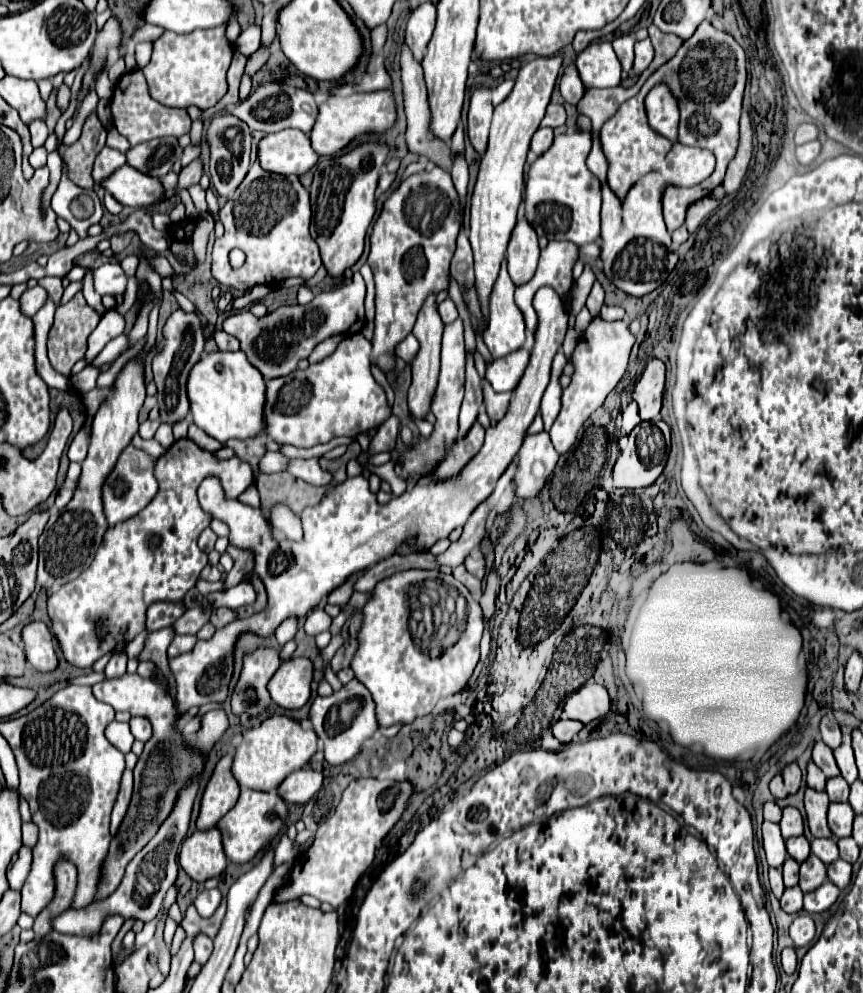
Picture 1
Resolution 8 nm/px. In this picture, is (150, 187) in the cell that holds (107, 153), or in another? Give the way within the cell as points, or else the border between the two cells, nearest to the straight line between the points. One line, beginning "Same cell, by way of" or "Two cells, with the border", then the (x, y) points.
Two cells, with the border (102, 184), (102, 180), (108, 179), (108, 176), (111, 176), (112, 172), (118, 171), (119, 167), (124, 167), (127, 164)

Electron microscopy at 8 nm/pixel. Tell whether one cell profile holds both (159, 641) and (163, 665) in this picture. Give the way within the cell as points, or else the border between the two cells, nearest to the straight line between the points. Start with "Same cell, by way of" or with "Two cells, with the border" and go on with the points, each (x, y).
Same cell, by way of (162, 653)

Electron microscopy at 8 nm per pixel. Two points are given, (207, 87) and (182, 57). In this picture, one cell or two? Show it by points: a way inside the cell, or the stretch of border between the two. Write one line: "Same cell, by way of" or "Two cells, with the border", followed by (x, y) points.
Same cell, by way of (192, 76)

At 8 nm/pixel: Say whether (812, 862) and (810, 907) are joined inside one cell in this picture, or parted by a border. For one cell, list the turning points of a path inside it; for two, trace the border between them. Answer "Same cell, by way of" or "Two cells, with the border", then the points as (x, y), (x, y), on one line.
Two cells, with the border (804, 894), (815, 891), (816, 888), (819, 888), (825, 881), (828, 880)

